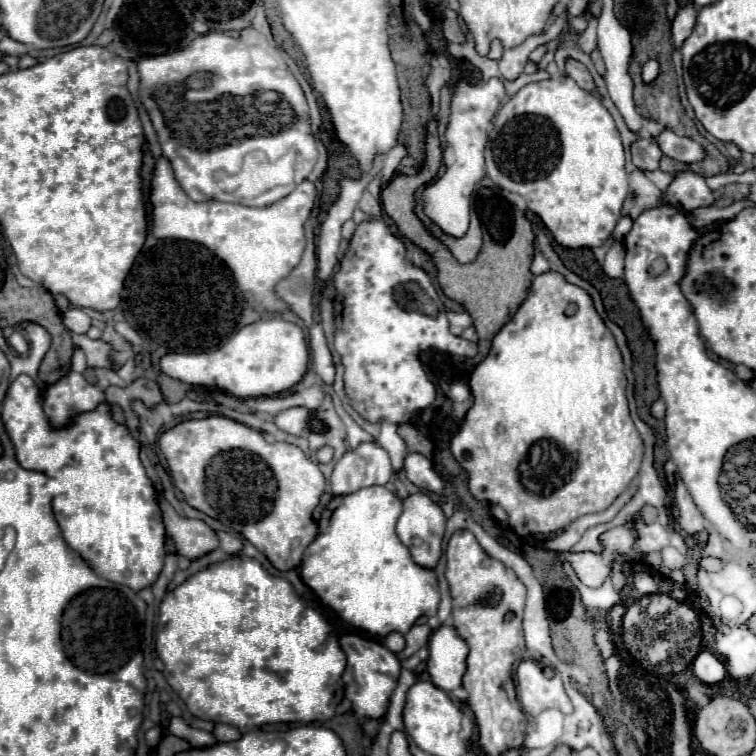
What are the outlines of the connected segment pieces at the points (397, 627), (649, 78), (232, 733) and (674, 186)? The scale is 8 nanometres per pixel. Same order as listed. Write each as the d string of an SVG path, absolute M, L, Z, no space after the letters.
M369 486L347 496L335 496L327 504L319 520L319 534L307 546L299 568L303 582L309 588L313 588L317 596L323 596L323 604L333 608L341 616L341 620L345 620L351 628L377 638L385 638L391 632L407 634L419 616L431 618L437 614L437 606L439 606L439 586L437 586L435 572L417 566L411 560L407 548L401 544L401 540L395 534L395 524L397 518L401 516L401 510L403 510L401 500L385 486Z
M647 60L647 62L643 64L643 70L641 70L641 80L643 80L643 84L651 84L657 76L659 76L659 62L657 62L657 60Z
M217 724L215 730L213 730L217 742L231 742L231 740L239 740L241 732L235 728L235 726L229 726L229 724Z
M677 172L673 174L673 180L671 184L667 186L663 198L685 210L685 212L691 212L699 206L713 206L713 192L709 190L709 186L705 184L703 176L699 176L697 172Z

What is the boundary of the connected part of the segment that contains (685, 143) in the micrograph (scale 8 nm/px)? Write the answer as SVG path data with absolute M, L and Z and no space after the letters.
M667 128L661 130L655 140L657 140L657 144L659 144L659 148L663 150L665 156L671 156L679 162L691 164L691 162L697 162L697 160L703 158L703 148L695 140L677 136L675 132L671 132Z

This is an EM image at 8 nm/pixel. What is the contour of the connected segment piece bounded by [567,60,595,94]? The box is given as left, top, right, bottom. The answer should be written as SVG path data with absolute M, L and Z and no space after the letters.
M569 60L569 62L567 62L567 76L571 76L583 90L589 90L589 92L595 94L595 86L593 86L591 74L587 72L587 68L585 68L581 62Z

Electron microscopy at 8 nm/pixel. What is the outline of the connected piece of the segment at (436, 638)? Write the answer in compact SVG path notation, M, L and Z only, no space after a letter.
M441 624L439 628L433 630L431 640L429 640L429 658L427 658L427 672L431 682L443 690L443 692L453 692L455 688L461 686L463 680L463 672L467 668L465 660L467 660L467 652L469 646L463 642L463 638L457 634L457 630L449 624Z

